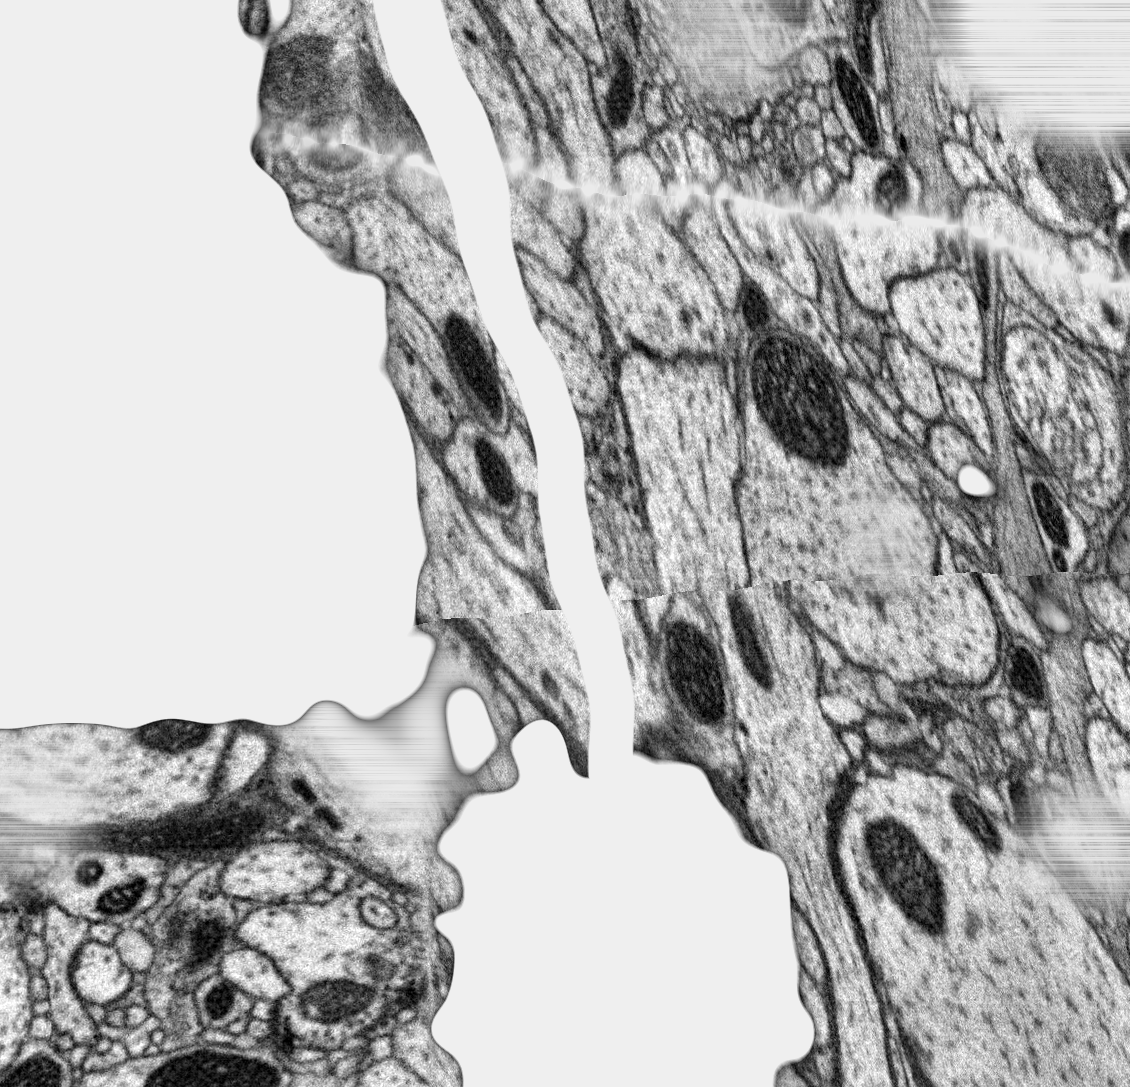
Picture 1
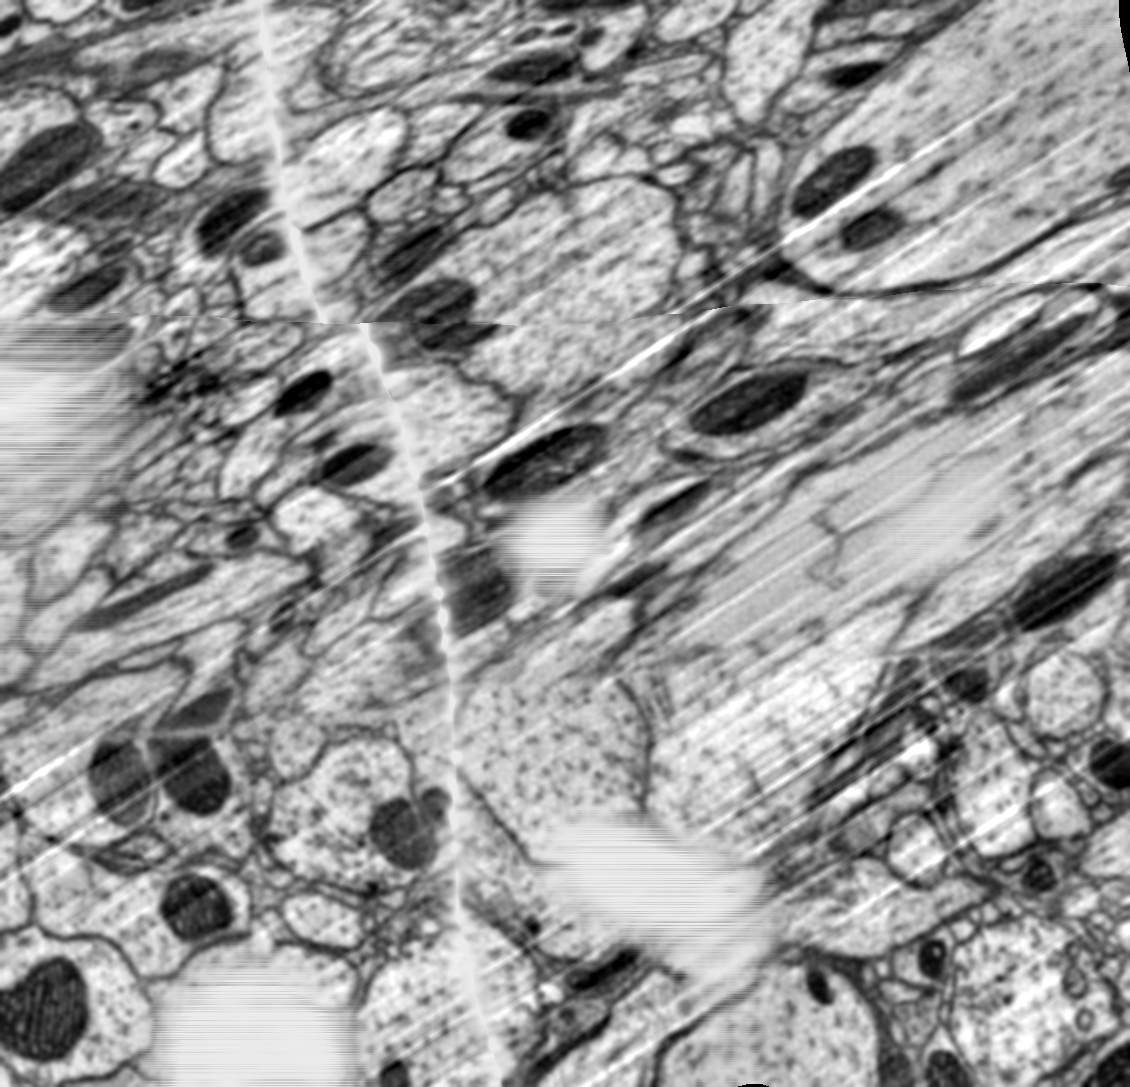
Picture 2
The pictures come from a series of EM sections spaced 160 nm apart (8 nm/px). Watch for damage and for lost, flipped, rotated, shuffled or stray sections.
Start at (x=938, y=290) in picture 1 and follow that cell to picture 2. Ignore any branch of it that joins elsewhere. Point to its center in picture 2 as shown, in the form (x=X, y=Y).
(x=350, y=157)

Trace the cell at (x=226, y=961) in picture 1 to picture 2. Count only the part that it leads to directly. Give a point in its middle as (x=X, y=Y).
(x=1057, y=812)

